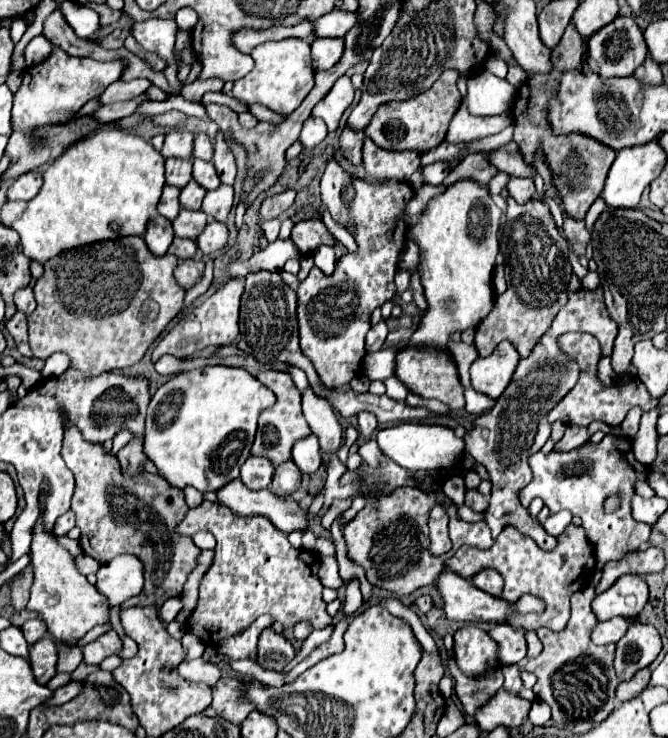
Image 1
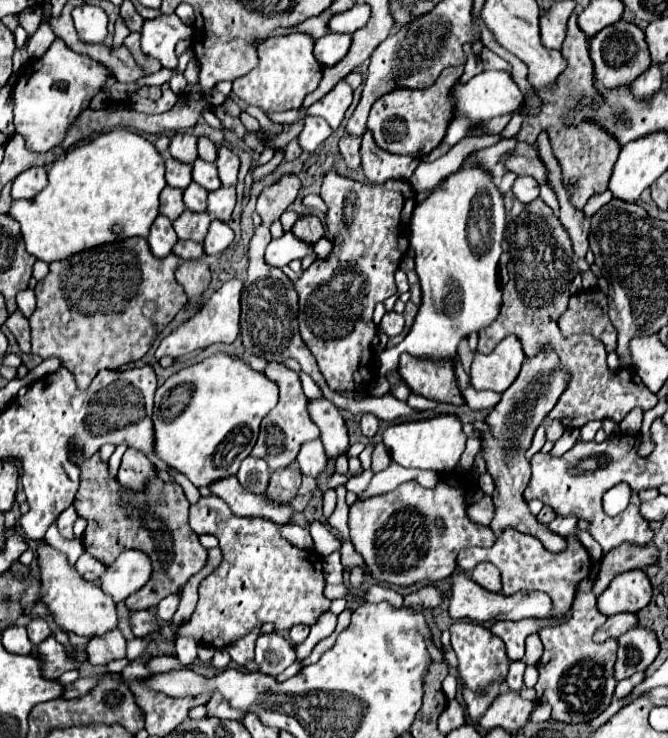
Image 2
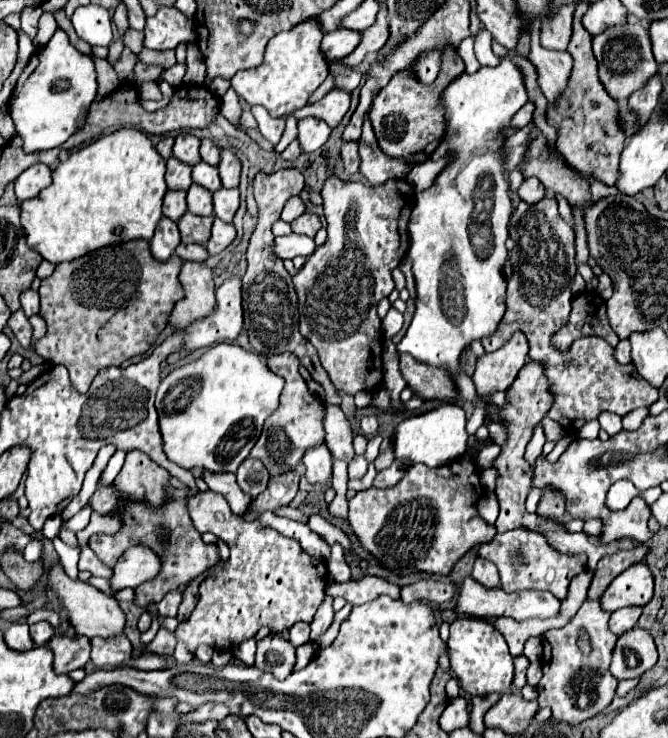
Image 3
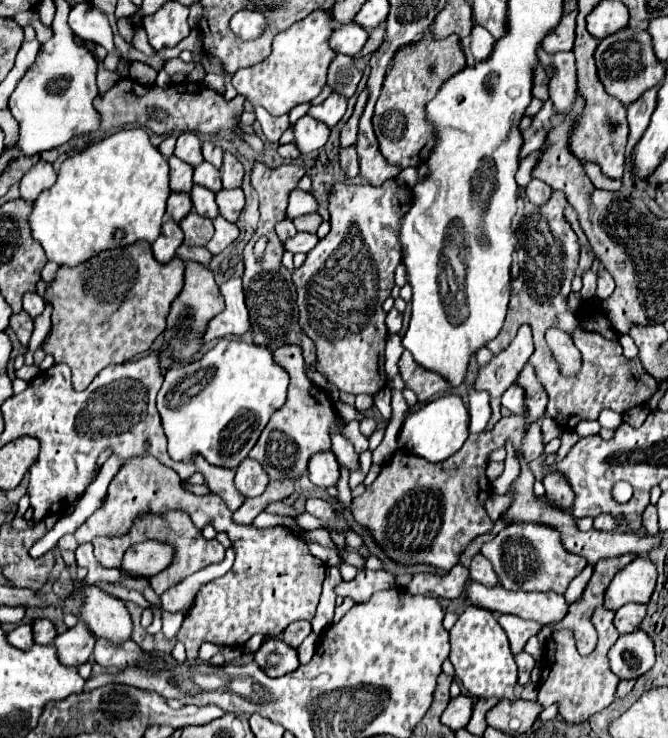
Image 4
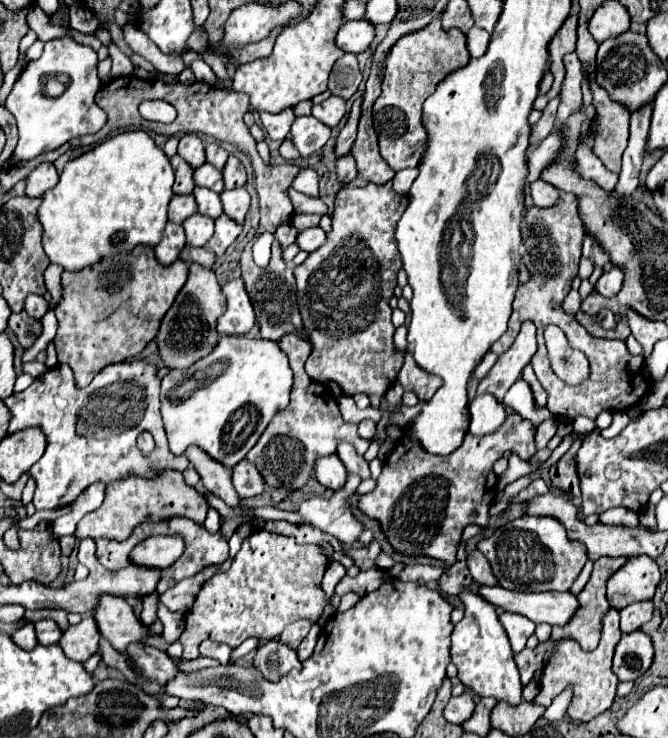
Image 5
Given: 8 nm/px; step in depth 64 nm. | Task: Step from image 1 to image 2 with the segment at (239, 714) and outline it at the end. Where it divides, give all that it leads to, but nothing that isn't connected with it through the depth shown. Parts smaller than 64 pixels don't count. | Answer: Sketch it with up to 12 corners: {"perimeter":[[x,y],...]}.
{"perimeter":[[216,694],[206,704],[206,716],[238,720],[240,710],[230,708],[222,696]]}

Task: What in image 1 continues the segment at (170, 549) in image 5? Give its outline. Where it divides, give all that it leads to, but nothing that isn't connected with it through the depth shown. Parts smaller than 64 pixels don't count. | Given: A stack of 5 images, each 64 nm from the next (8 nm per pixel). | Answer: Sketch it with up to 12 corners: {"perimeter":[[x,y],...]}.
{"perimeter":[[120,554],[102,564],[98,592],[110,606],[142,592],[144,562]]}

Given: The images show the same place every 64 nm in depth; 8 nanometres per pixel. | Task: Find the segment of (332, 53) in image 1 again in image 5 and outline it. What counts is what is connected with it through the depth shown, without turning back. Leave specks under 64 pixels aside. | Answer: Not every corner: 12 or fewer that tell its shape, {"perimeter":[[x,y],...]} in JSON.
{"perimeter":[[368,20],[342,24],[336,44],[344,52],[364,52],[376,36]]}

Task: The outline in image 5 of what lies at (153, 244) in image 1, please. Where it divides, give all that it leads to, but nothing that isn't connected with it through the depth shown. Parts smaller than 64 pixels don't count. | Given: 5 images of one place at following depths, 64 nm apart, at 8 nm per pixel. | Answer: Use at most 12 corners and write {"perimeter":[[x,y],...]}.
{"perimeter":[[168,222],[154,248],[160,264],[170,266],[186,246],[184,228]]}

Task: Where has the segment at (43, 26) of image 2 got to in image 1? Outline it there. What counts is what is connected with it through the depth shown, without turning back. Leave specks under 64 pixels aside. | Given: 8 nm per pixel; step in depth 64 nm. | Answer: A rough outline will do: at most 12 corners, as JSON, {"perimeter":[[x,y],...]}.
{"perimeter":[[44,34],[26,46],[26,64],[38,64],[52,50]]}

